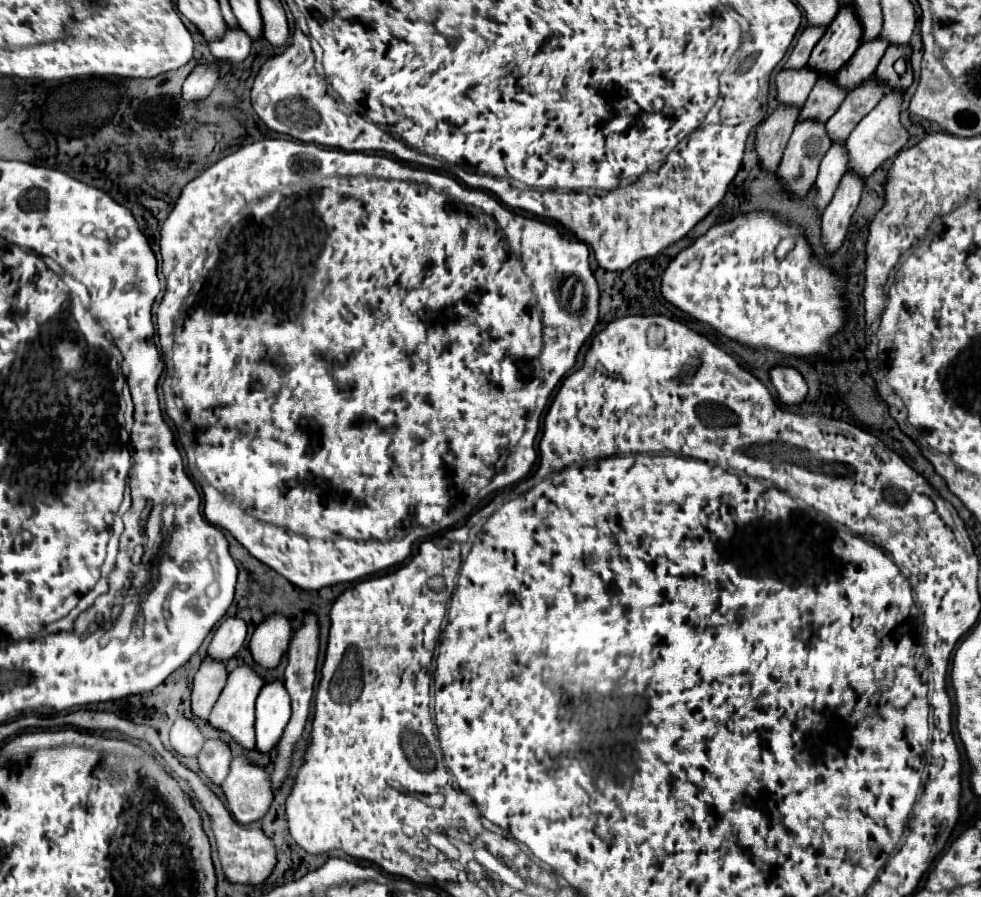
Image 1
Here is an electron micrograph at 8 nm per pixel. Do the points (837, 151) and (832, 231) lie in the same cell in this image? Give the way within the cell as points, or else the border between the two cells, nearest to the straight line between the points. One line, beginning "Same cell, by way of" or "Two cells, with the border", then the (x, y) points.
Two cells, with the border (822, 211), (827, 208), (827, 205), (830, 205), (831, 199), (838, 189), (839, 181), (848, 169)

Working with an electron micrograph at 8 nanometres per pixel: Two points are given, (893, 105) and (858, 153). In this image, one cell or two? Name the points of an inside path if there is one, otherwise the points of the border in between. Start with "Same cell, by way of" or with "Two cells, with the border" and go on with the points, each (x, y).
Same cell, by way of (888, 112), (862, 136)

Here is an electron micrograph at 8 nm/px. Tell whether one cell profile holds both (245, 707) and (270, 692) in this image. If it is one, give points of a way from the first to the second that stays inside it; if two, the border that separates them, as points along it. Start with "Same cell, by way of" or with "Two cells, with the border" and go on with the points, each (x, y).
Two cells, with the border (256, 748), (256, 733), (254, 728), (256, 700), (259, 696), (261, 687), (263, 687), (264, 683)

